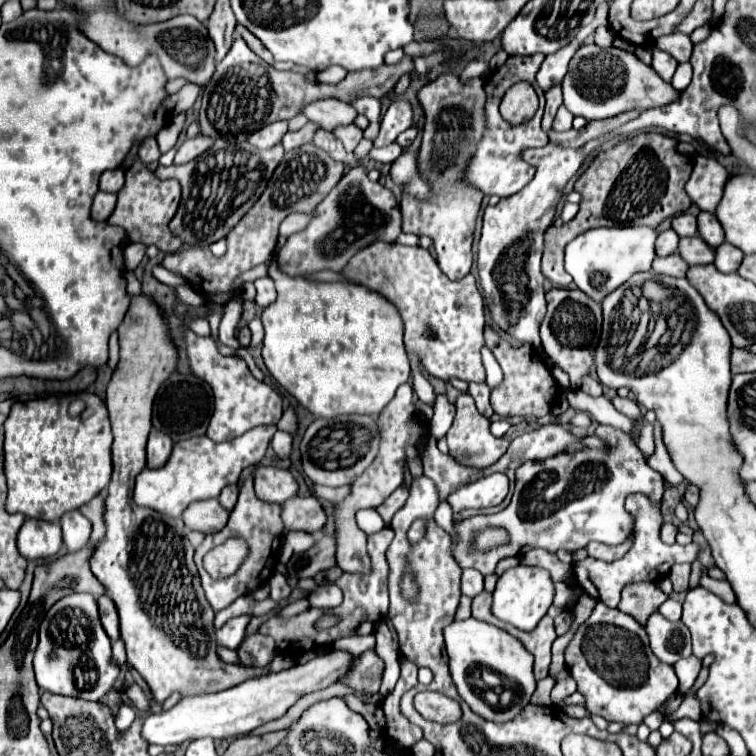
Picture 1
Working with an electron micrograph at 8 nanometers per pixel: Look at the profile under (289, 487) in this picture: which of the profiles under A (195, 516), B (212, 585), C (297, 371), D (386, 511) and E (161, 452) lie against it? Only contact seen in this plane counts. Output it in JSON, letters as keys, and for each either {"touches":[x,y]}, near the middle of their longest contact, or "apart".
{"A":"apart","B":{"touches":[257,495]},"C":"apart","D":"apart","E":"apart"}

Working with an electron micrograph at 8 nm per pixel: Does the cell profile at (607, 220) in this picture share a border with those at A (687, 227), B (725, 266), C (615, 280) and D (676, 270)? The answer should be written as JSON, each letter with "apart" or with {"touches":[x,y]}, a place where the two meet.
{"A":{"touches":[679,213]},"B":"apart","C":{"touches":[594,228]},"D":"apart"}

